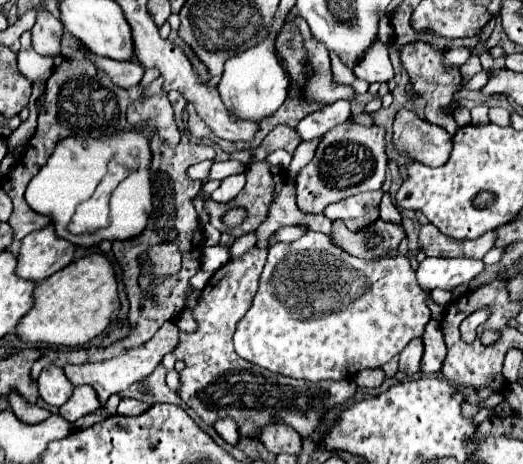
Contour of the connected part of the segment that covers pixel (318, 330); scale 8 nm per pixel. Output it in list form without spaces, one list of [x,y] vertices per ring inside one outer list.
[[[308,230],[294,242],[270,246],[252,308],[240,320],[234,334],[236,354],[270,372],[310,382],[344,380],[354,378],[364,368],[382,368],[410,340],[422,338],[430,322],[430,310],[426,306],[430,296],[418,286],[416,274],[404,256],[406,252],[408,240],[404,238],[396,258],[362,260],[332,244],[326,234],[314,230]]]

